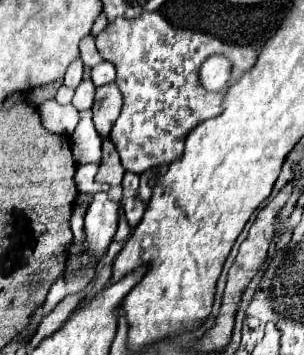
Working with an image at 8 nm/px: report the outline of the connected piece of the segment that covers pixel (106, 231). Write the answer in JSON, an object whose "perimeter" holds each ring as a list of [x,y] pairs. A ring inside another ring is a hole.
{"perimeter":[[[108,193],[92,195],[90,207],[84,219],[84,233],[86,233],[86,251],[94,251],[96,259],[106,253],[106,247],[112,243],[112,237],[118,229],[120,221],[120,203],[112,201]]]}

